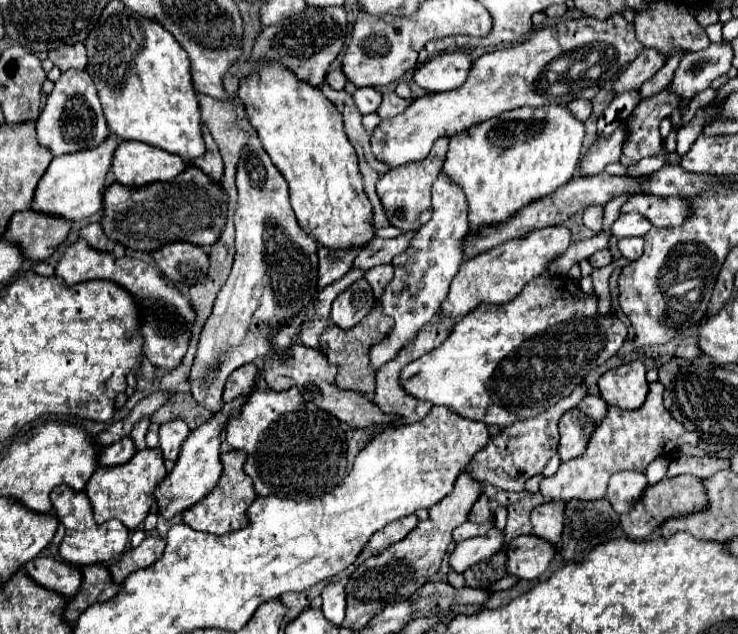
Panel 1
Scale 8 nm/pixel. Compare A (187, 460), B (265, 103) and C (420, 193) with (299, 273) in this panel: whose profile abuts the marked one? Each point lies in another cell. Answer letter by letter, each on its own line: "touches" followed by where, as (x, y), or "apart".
A: touches (220, 409)
B: touches (289, 196)
C: apart

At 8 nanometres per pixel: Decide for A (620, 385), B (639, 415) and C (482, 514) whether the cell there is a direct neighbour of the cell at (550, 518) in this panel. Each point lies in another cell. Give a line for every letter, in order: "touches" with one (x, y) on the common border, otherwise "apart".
A: apart
B: touches (556, 499)
C: apart

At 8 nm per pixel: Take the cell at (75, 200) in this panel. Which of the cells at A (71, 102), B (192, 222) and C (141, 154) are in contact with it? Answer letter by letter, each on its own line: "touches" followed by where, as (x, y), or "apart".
A: touches (82, 150)
B: touches (101, 197)
C: touches (112, 155)

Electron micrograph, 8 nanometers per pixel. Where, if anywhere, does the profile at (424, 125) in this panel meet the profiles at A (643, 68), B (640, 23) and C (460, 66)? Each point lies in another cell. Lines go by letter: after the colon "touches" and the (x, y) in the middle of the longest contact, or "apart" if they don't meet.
A: touches (635, 58)
B: touches (636, 35)
C: touches (453, 88)

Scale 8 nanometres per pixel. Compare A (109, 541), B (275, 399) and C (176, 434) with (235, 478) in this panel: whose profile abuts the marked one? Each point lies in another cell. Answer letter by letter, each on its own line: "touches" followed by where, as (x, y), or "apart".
A: apart
B: touches (245, 472)
C: apart

